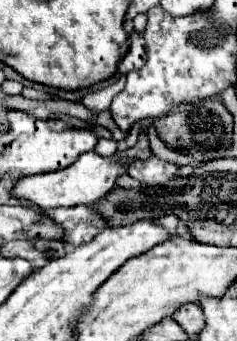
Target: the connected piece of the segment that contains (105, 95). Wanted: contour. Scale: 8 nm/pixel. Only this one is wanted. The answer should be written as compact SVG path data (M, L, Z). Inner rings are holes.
M120 77L116 83L108 85L108 87L104 87L104 89L86 93L84 99L82 99L82 103L84 103L88 109L92 109L92 113L100 113L100 111L104 111L104 109L110 107L114 95L120 93L122 89L124 89L124 77Z

